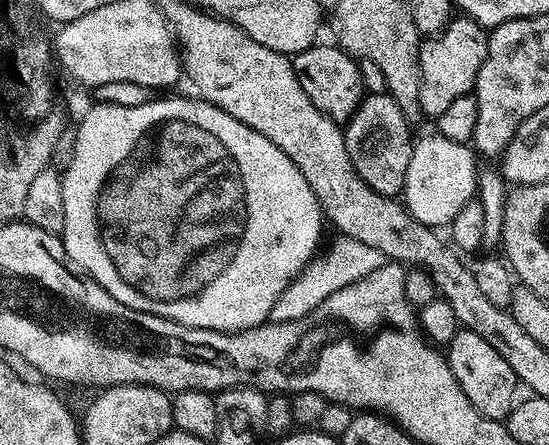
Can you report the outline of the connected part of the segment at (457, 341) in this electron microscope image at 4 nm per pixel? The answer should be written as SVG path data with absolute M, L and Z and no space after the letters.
M463 327L457 328L451 341L447 342L446 356L450 371L454 371L454 379L458 379L458 387L466 391L466 399L474 403L483 417L504 421L518 401L518 382L510 363L506 363L506 359L502 359L502 355L482 339L482 335L474 335L474 331Z

